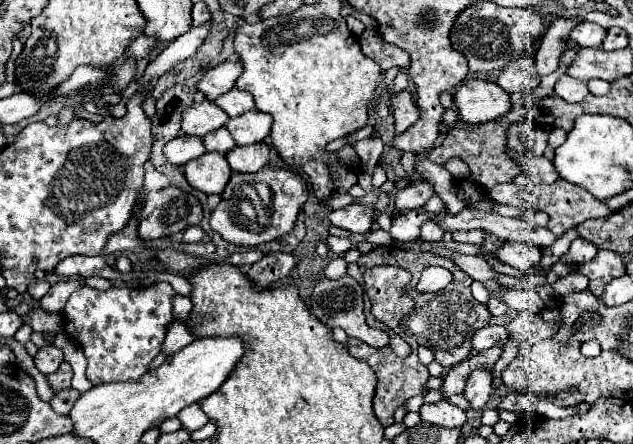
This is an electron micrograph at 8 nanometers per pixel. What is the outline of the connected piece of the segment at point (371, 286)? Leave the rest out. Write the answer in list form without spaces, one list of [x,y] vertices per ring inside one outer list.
[[[376,266],[364,272],[364,282],[374,317],[398,332],[401,319],[414,308],[414,300],[406,296],[410,272],[398,266]]]

